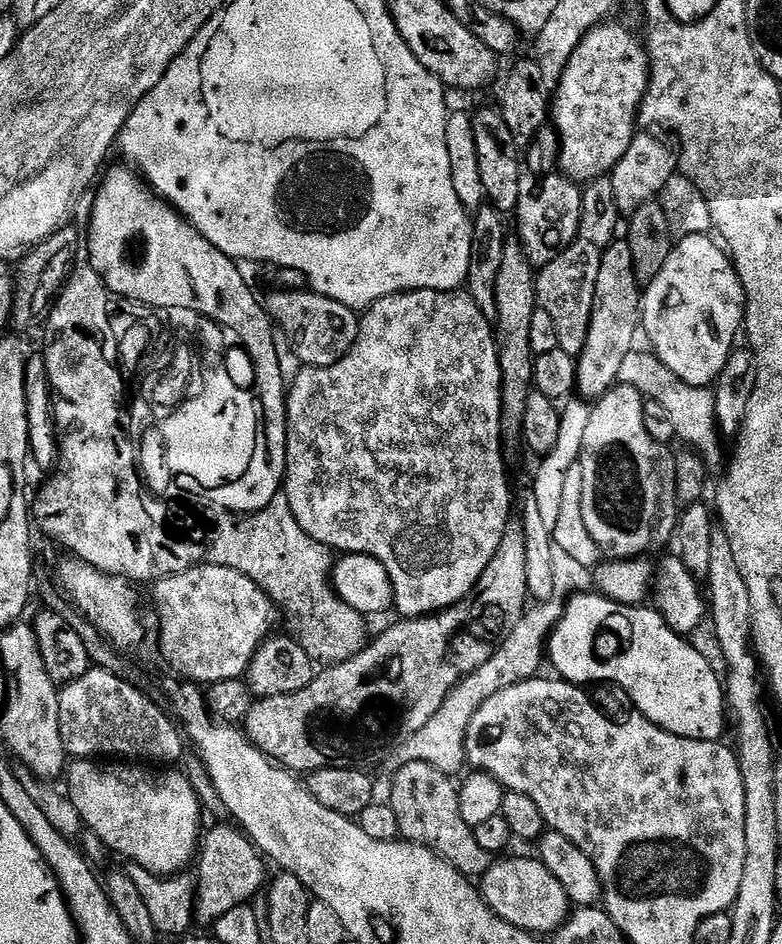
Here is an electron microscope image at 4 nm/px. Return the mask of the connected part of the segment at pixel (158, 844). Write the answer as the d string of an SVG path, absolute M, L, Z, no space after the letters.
M168 770L165 776L156 776L153 780L119 780L116 776L102 776L93 784L85 786L78 806L83 810L85 825L101 839L103 847L116 852L127 849L141 854L145 867L162 866L163 873L175 873L185 869L191 862L192 853L198 850L200 842L200 796L196 788L183 776L180 770Z

